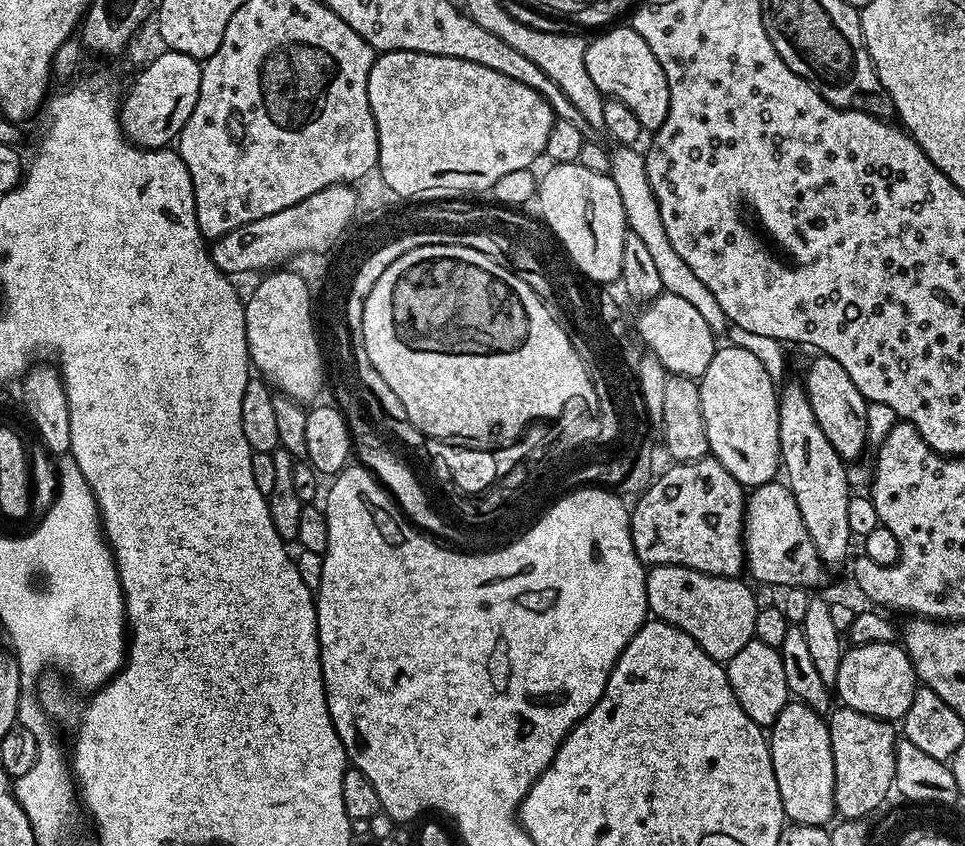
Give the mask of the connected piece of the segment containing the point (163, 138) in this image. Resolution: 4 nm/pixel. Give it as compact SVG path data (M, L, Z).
M164 50L161 53L141 70L120 105L120 127L125 136L140 148L149 150L167 149L171 145L168 143L179 137L190 114L194 114L200 89L201 61L181 52Z

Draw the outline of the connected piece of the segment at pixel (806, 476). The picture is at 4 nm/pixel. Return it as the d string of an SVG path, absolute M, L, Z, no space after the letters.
M799 383L787 384L783 385L778 396L778 438L782 472L783 475L788 475L786 483L798 502L802 522L806 522L806 534L810 534L810 542L814 542L821 560L828 566L840 564L844 559L849 559L848 547L854 543L850 522L846 519L850 495L848 472L844 469L847 467L834 446L826 442L826 434L822 434L822 426L818 426L814 410L810 410L810 402L803 387Z

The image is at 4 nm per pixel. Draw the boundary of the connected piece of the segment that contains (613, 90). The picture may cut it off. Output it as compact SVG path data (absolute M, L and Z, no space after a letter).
M631 26L612 28L601 36L591 37L586 50L586 70L590 70L590 78L602 86L605 97L626 102L630 110L634 110L634 118L638 118L641 129L649 133L656 132L666 122L666 114L670 110L670 90L666 82L666 74L662 74L662 66L658 66L658 58L654 58L654 50L646 46L642 34L638 34Z

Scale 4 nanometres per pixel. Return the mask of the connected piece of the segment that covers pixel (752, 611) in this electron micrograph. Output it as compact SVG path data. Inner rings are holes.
M657 564L647 569L646 598L649 613L682 629L710 658L727 662L754 639L754 618L758 611L756 596L743 584L743 579L711 576L677 564Z

